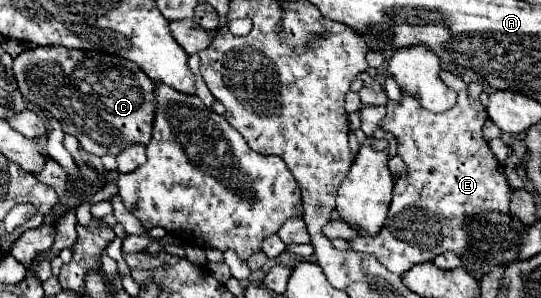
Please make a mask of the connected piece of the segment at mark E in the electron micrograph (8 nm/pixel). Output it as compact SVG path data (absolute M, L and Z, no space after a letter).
M441 70L441 78L449 88L457 92L457 104L443 114L433 114L429 110L423 110L421 104L411 96L403 96L401 102L393 102L393 100L387 102L387 116L381 120L379 126L395 134L399 142L399 156L405 160L407 172L399 176L395 182L393 200L387 212L387 224L383 226L383 232L379 232L379 236L357 236L348 240L349 249L373 254L389 272L399 276L407 272L411 266L433 260L437 254L443 254L447 250L467 260L471 238L465 232L465 220L477 212L489 212L489 210L509 212L511 188L503 174L503 166L495 160L493 152L489 150L481 134L481 128L487 120L485 108L481 106L479 100L471 100L467 96L467 84L459 76Z

